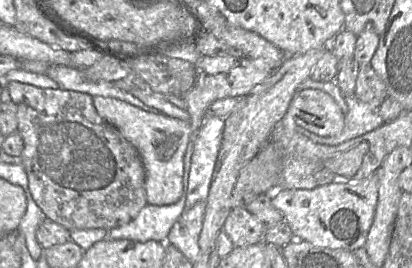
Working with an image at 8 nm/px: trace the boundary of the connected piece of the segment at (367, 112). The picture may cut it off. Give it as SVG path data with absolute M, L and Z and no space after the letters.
M354 94L344 95L344 99L348 108L344 115L344 126L340 133L323 137L298 126L296 130L314 143L334 146L374 130L384 123L383 118L378 113L378 107L357 99Z

